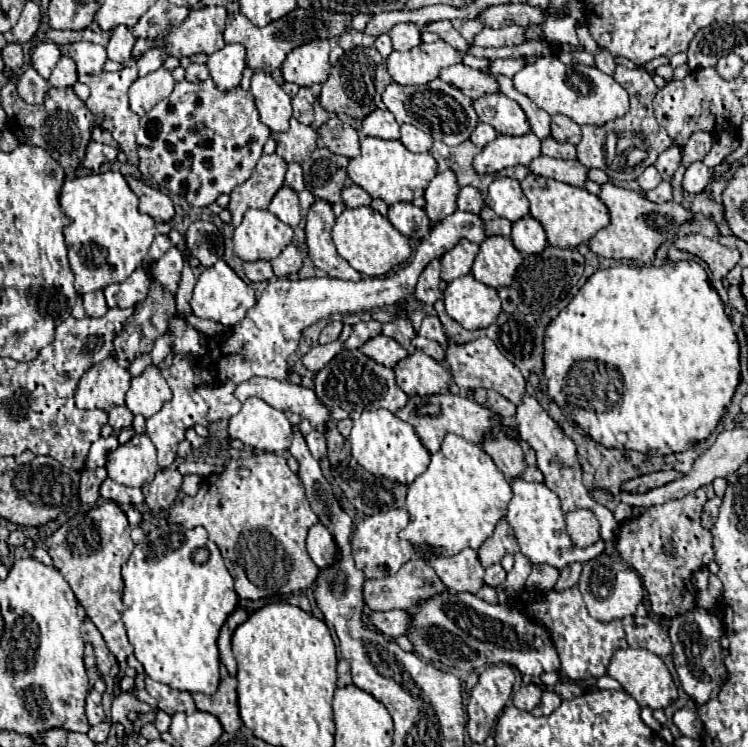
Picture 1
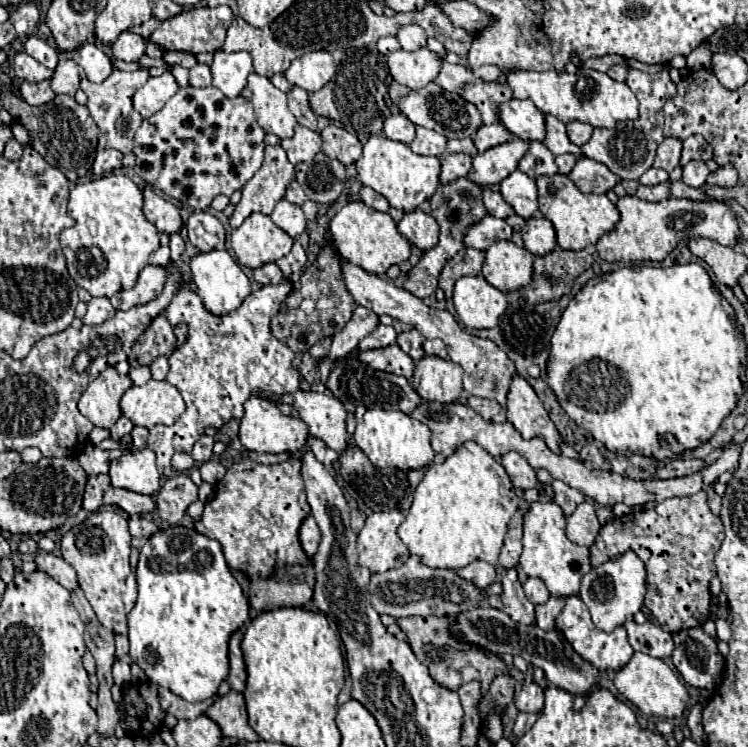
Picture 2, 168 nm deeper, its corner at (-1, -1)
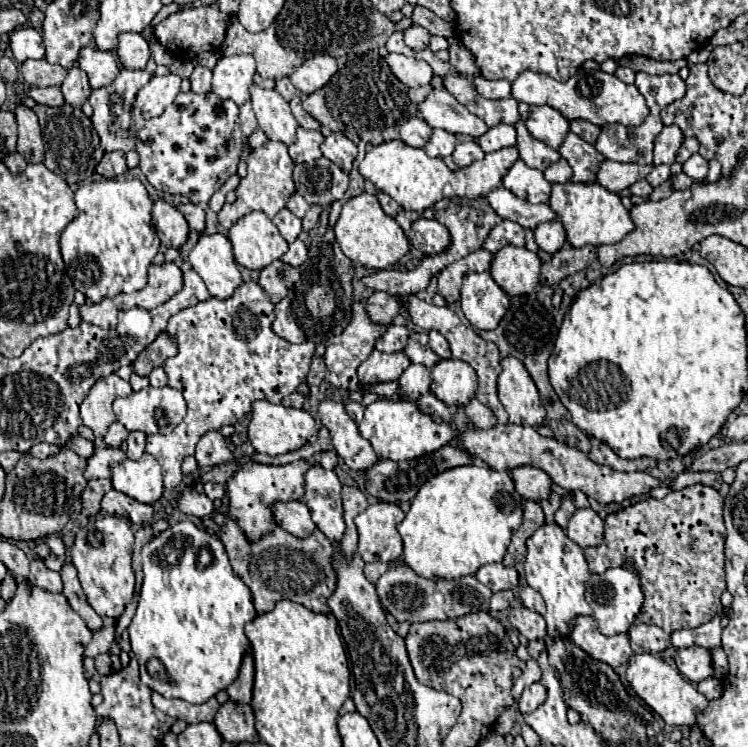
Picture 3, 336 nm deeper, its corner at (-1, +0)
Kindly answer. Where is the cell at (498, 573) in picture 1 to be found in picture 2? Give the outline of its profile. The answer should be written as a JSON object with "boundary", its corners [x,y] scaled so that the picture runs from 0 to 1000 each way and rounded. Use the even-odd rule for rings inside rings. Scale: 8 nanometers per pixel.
{"boundary":[[[634,590],[620,593],[604,612],[596,612],[591,620],[578,620],[553,657],[551,679],[543,689],[543,697],[532,705],[532,719],[545,732],[548,743],[561,746],[564,756],[580,762],[612,762],[626,754],[644,748],[662,759],[667,756],[666,744],[674,730],[674,716],[679,711],[679,700],[693,684],[695,665],[687,657],[674,625],[642,596]]]}

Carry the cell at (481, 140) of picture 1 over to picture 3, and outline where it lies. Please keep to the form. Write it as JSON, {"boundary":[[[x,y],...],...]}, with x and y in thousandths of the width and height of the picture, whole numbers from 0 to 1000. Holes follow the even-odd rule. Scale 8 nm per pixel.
{"boundary":[[[679,166],[658,169],[647,182],[639,185],[639,193],[644,195],[647,203],[663,203],[676,195],[690,195],[690,174],[687,169],[679,169]]]}

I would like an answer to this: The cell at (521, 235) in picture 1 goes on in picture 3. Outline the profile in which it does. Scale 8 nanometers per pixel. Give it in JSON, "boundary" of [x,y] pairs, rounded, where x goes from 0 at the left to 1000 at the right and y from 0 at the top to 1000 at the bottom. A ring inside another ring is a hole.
{"boundary":[[[741,295],[741,297],[727,297],[725,303],[717,303],[714,308],[714,319],[722,335],[741,340],[751,332],[751,327],[757,324],[757,313],[754,313],[754,303]]]}

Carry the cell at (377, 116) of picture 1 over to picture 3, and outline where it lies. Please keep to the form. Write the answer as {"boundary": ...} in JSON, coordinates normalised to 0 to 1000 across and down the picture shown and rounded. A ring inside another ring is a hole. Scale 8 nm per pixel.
{"boundary":[[[561,155],[545,158],[543,163],[537,163],[532,169],[532,174],[535,174],[535,187],[553,198],[564,198],[578,179],[578,171]]]}

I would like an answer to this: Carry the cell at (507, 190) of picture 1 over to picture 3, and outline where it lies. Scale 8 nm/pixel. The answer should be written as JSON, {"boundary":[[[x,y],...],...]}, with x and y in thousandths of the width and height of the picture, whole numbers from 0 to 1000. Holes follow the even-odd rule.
{"boundary":[[[698,214],[687,217],[687,222],[674,236],[671,246],[687,262],[706,268],[711,273],[725,273],[725,270],[733,270],[735,265],[735,244],[730,244],[722,228],[706,225]]]}

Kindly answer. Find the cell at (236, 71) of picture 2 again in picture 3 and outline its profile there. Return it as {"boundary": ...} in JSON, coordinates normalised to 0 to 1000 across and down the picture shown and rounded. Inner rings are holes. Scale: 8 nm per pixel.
{"boundary":[[[299,75],[291,80],[283,104],[283,123],[294,131],[313,134],[318,142],[326,139],[334,126],[332,115],[342,99],[342,83],[337,75]]]}

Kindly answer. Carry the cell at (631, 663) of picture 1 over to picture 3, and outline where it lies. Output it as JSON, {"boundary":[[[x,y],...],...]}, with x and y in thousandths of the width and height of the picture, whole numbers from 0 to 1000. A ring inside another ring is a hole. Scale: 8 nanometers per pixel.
{"boundary":[[[866,873],[850,876],[842,881],[840,897],[837,897],[837,910],[842,921],[877,953],[882,961],[896,969],[896,972],[928,972],[930,969],[930,956],[939,953],[947,942],[947,937],[920,913],[909,905],[909,900],[898,892],[893,892],[885,881],[872,878]]]}

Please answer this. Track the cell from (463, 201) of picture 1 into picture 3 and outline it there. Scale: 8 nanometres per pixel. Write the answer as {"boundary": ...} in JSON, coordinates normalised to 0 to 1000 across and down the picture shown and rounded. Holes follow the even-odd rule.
{"boundary":[[[671,249],[660,252],[650,265],[668,292],[693,297],[701,305],[714,308],[719,300],[743,292],[743,286],[735,281],[733,273],[709,273],[703,268],[690,265],[682,254],[676,254]]]}

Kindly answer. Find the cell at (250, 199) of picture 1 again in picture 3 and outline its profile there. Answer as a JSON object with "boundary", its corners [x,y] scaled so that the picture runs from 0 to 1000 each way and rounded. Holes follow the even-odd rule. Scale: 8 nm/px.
{"boundary":[[[358,187],[350,198],[342,198],[332,209],[332,236],[321,244],[316,252],[316,270],[313,273],[299,273],[299,278],[291,284],[291,297],[299,305],[310,305],[321,292],[329,286],[348,281],[358,292],[366,292],[372,281],[377,281],[385,270],[385,265],[393,260],[393,244],[390,244],[390,225],[393,217],[385,209],[382,193]]]}

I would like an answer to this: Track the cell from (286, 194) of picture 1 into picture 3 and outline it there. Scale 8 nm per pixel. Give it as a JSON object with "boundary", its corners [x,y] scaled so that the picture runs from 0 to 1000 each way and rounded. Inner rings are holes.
{"boundary":[[[377,278],[366,292],[364,292],[366,303],[374,308],[374,313],[385,321],[393,324],[398,319],[398,313],[404,311],[404,295],[398,289],[393,289],[385,278]]]}

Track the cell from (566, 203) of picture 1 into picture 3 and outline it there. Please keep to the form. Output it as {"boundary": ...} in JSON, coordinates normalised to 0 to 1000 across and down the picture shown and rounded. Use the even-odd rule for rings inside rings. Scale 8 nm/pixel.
{"boundary":[[[757,244],[757,246],[738,246],[735,278],[741,281],[743,292],[751,297],[757,308],[757,321],[767,332],[778,329],[805,329],[805,327],[824,327],[840,311],[848,308],[840,281],[832,276],[826,260],[813,257],[799,246],[778,246],[778,244]]]}

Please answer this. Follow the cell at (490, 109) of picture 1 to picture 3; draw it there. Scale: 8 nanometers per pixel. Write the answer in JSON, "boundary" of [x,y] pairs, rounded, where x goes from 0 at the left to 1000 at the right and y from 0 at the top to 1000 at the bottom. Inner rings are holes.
{"boundary":[[[711,142],[703,158],[703,171],[722,190],[730,190],[735,198],[746,198],[762,174],[762,163],[735,142]]]}

